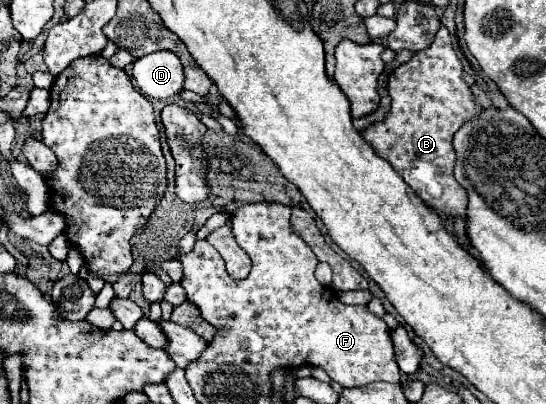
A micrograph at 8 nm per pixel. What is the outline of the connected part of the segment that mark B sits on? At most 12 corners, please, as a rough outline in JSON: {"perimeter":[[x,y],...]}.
{"perimeter":[[442,26],[362,136],[430,210],[466,220],[452,136],[484,108]]}

